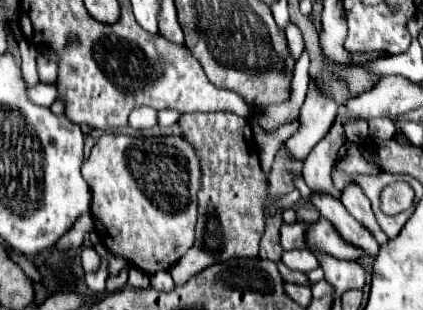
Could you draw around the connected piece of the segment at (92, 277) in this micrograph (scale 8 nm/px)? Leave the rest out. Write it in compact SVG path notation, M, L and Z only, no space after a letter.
M102 258L98 270L86 274L86 284L88 284L88 288L90 288L92 292L96 292L96 294L98 294L98 292L104 292L104 288L106 288L106 278L108 278L108 276L110 276L110 274L108 274L108 260Z

